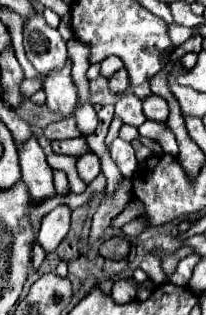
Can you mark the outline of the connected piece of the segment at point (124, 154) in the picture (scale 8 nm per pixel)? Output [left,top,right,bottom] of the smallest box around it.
[108,137,138,179]

